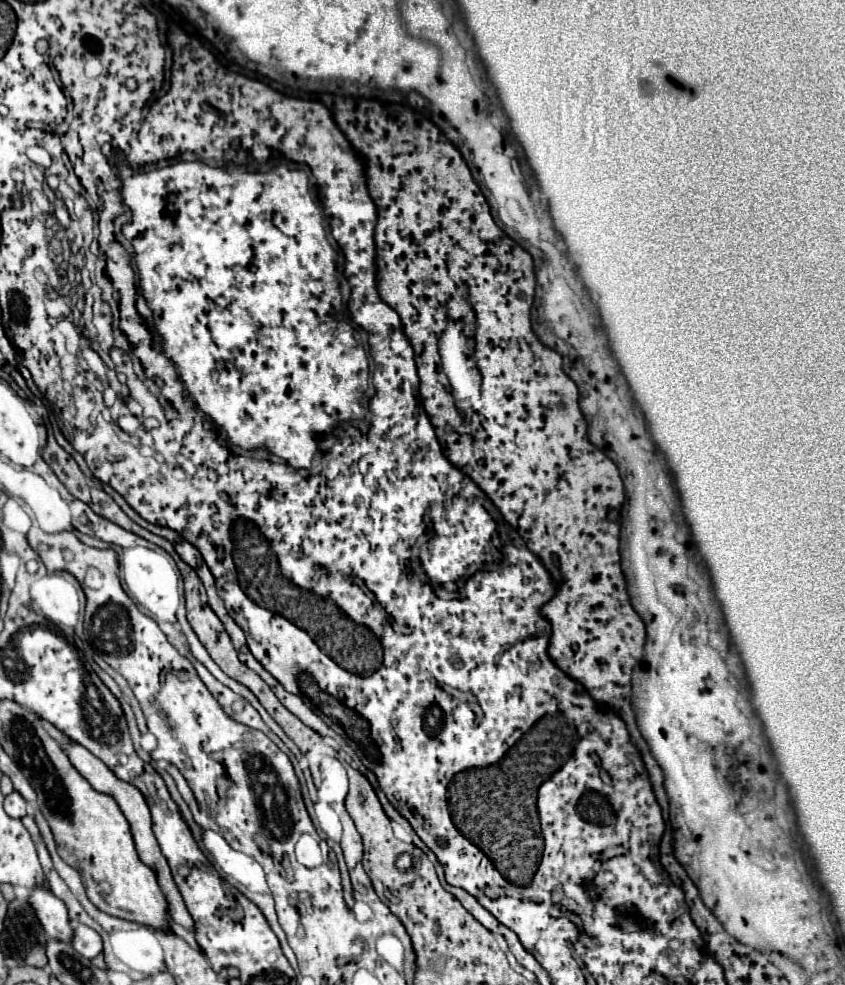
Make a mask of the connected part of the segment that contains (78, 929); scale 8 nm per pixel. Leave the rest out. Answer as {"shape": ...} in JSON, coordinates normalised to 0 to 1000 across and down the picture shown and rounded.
{"shape":[[[89,938],[89,950],[86,950],[86,956],[84,960],[101,973],[110,975],[115,969],[122,966],[122,956],[120,956],[120,950],[101,940],[101,938]]]}

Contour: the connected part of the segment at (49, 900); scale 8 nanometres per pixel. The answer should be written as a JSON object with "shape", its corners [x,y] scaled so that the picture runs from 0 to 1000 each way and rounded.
{"shape":[[[44,902],[37,908],[34,918],[41,922],[44,932],[58,952],[65,952],[70,956],[84,956],[86,940],[82,938],[77,918],[67,910],[63,910],[58,904]]]}

